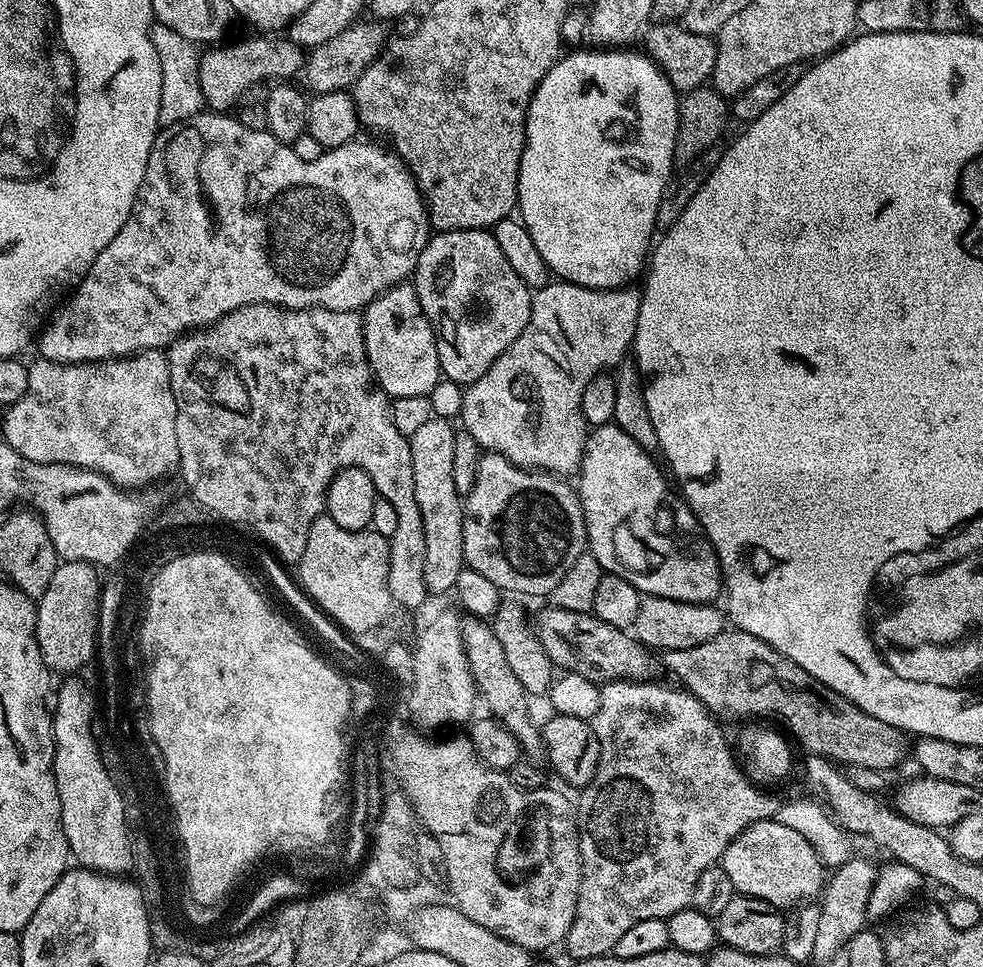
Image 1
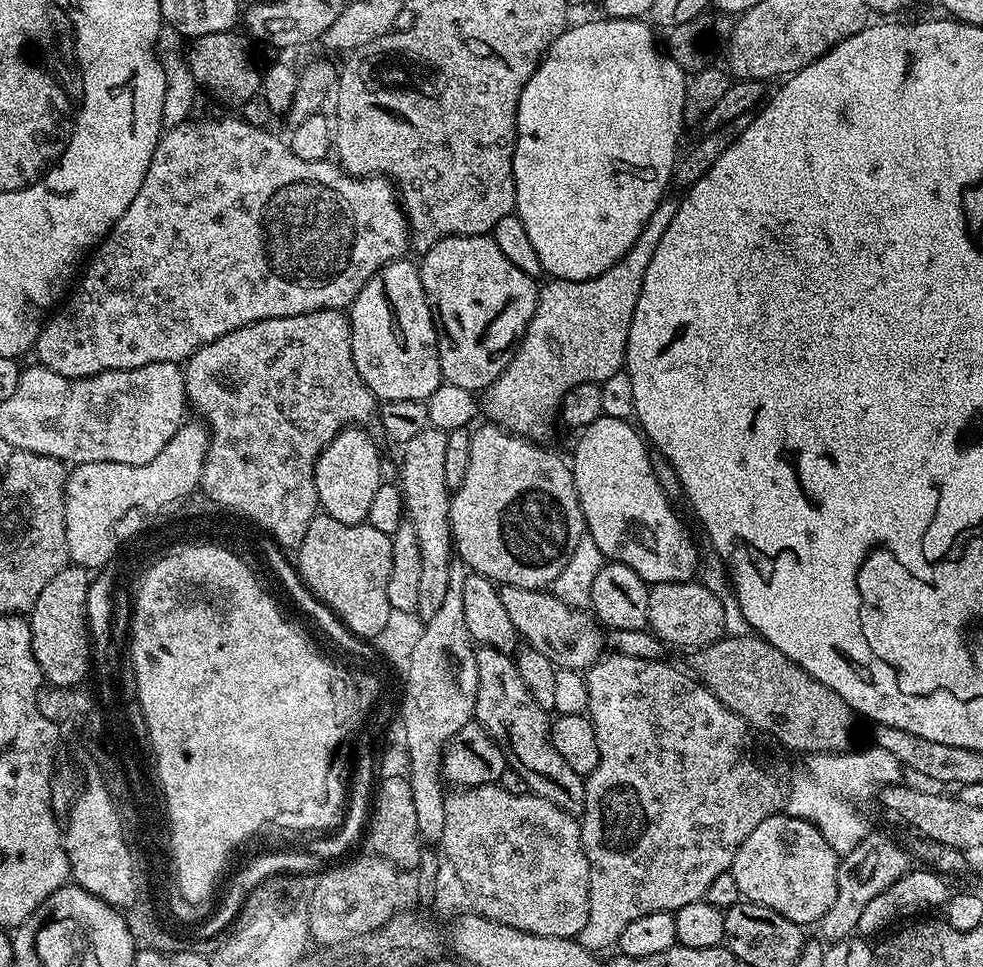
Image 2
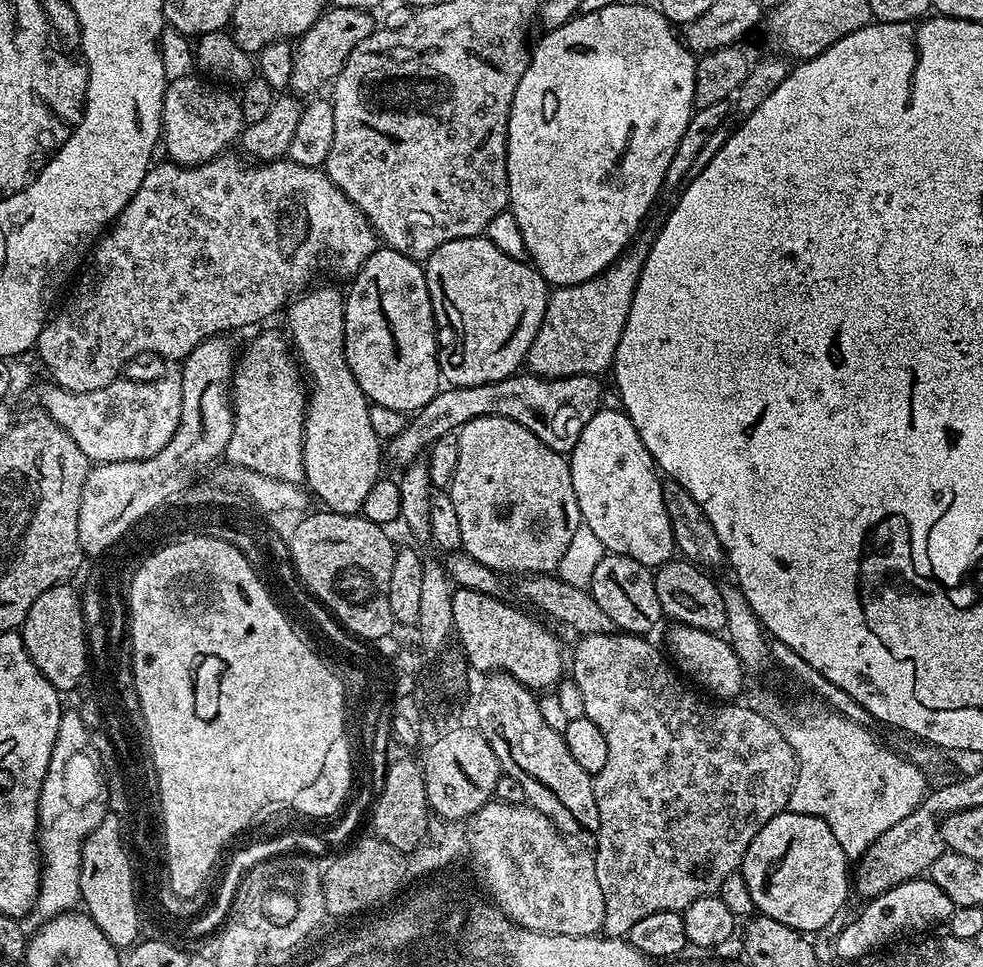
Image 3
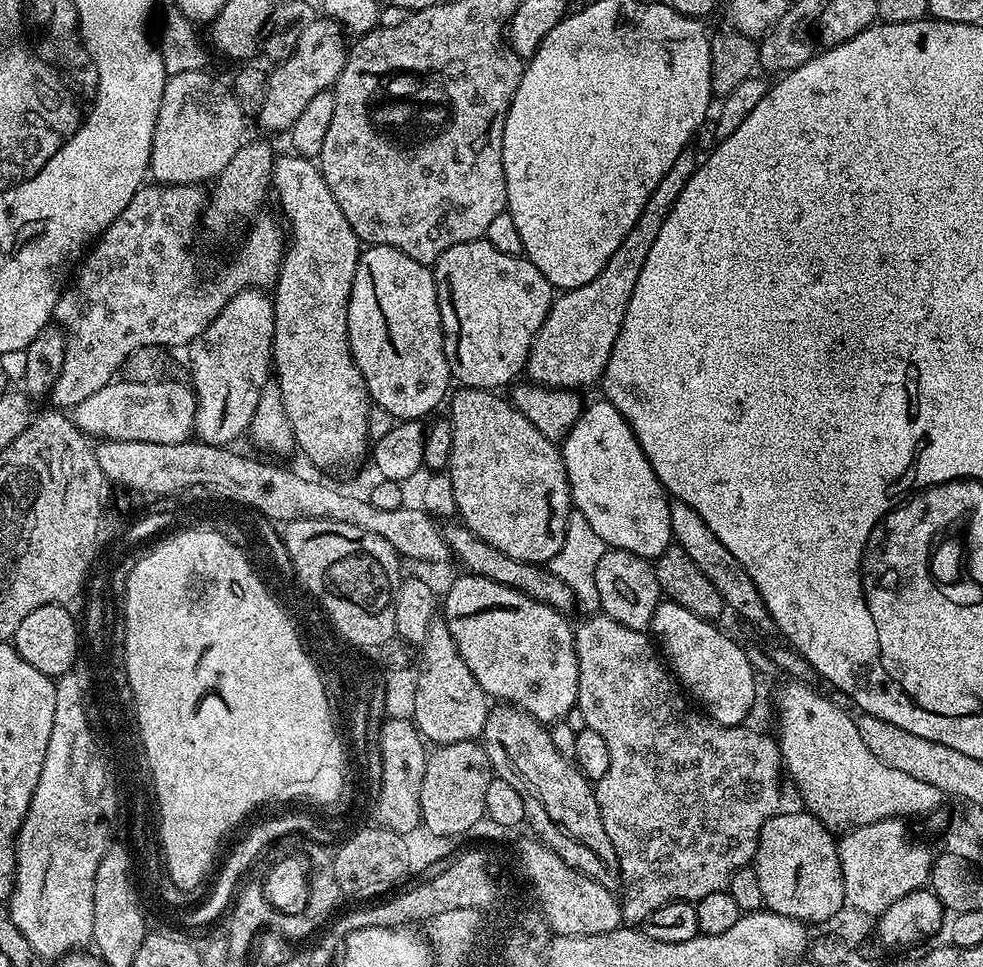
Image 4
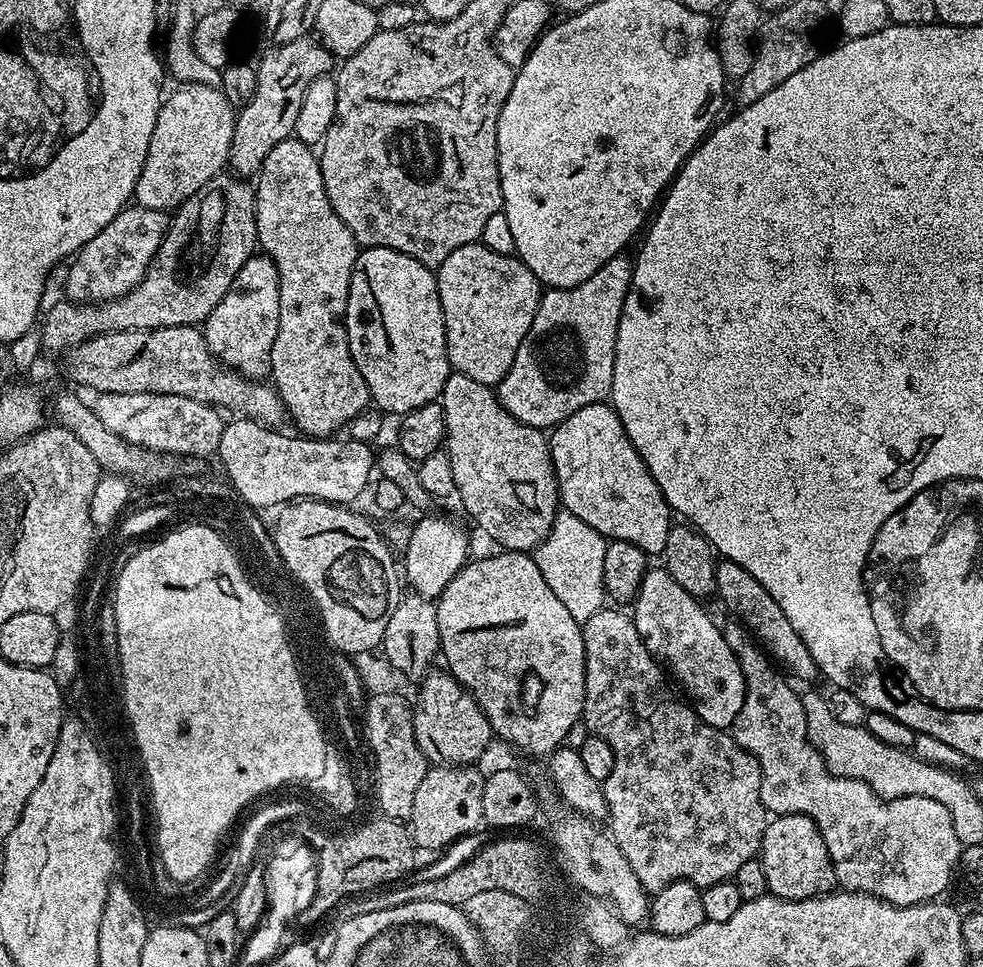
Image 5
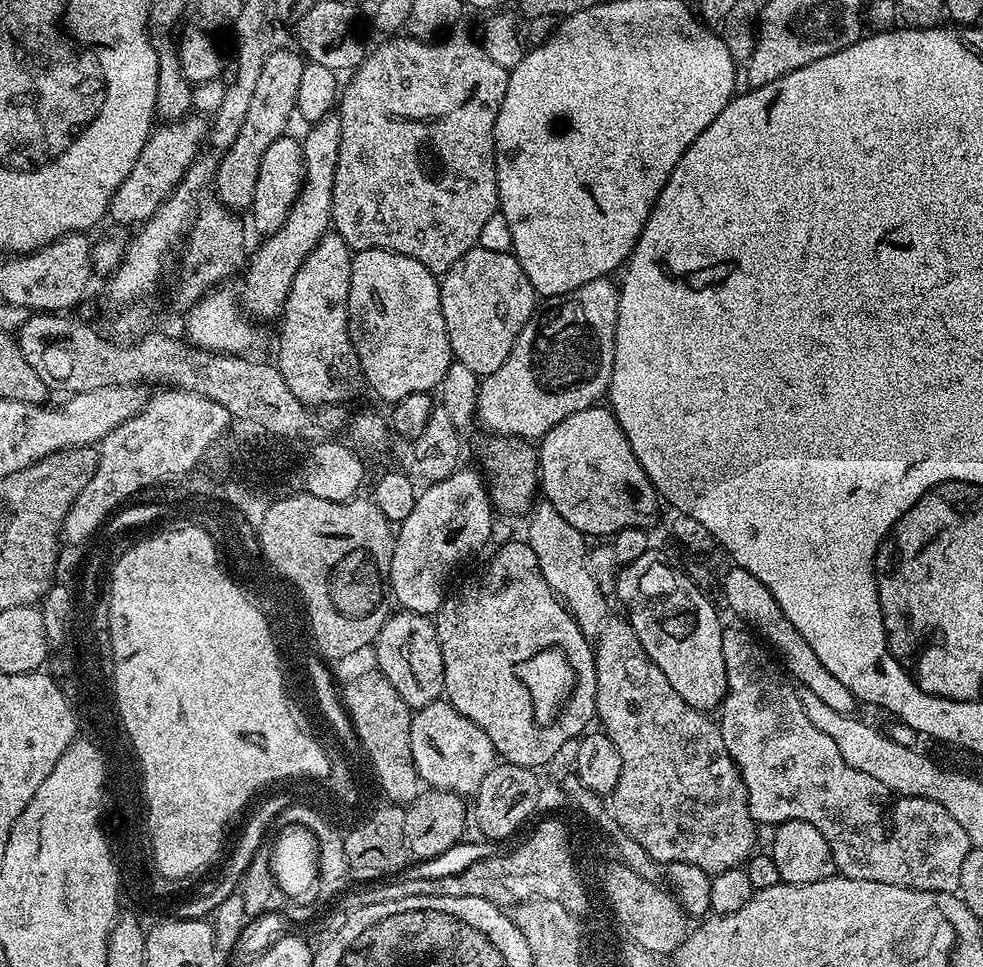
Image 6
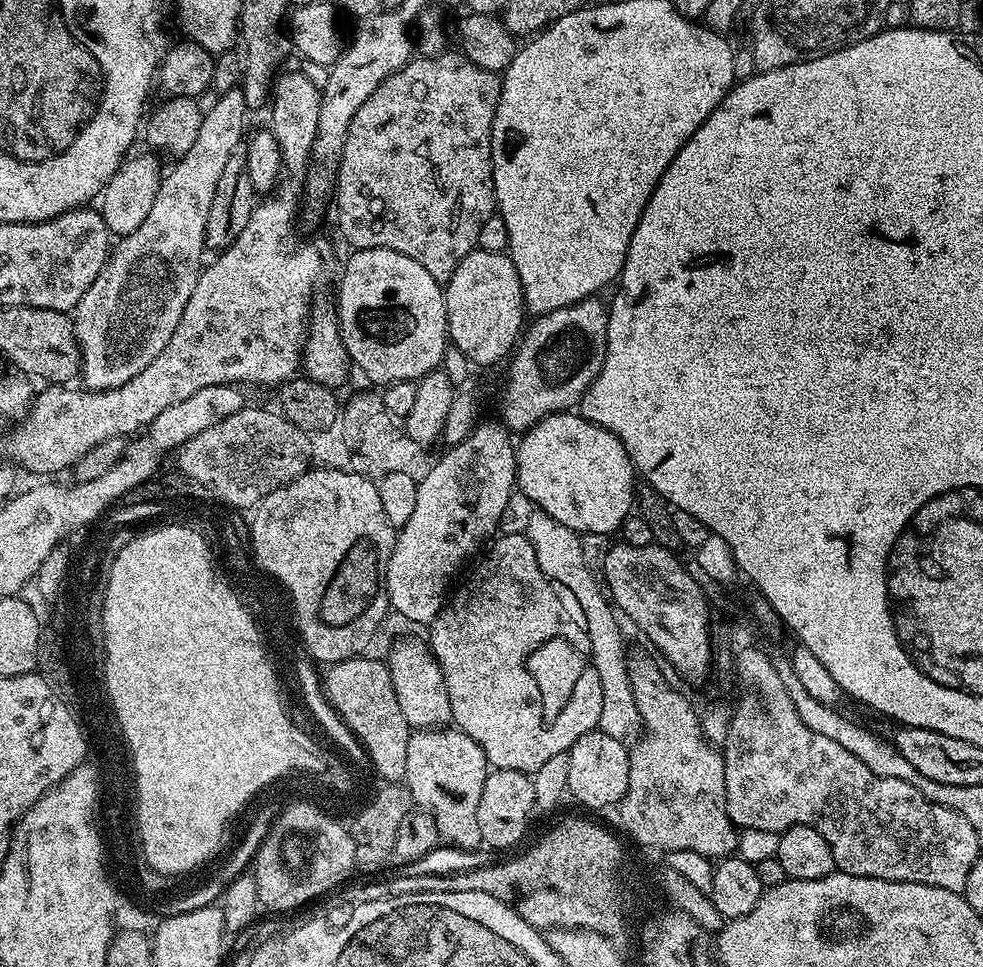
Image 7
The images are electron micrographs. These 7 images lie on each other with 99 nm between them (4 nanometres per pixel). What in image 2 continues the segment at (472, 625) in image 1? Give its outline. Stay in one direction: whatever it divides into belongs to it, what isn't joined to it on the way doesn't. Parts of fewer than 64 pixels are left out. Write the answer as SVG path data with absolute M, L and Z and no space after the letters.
M480 646L476 648L478 662L478 698L476 699L475 723L482 725L497 744L507 752L507 767L518 770L526 778L529 789L539 799L554 802L564 812L583 813L584 781L552 745L552 729L547 711L539 708L531 697L522 676L516 668L515 659L499 648Z

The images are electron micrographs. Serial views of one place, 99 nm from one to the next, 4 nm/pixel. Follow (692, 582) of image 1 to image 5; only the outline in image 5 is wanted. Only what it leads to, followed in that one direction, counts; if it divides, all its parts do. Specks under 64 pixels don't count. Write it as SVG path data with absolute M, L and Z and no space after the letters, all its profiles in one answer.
M601 402L574 410L550 432L552 465L560 485L563 511L578 514L609 541L634 542L646 553L663 553L674 523L674 513L630 442L611 403Z

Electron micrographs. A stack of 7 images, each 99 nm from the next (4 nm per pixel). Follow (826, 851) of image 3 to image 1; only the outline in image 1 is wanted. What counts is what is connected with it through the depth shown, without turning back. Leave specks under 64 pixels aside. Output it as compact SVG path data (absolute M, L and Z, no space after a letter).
M775 818L754 822L726 846L722 867L730 874L737 893L753 896L781 910L803 905L819 897L826 883L826 866L820 855L790 826L782 826Z

